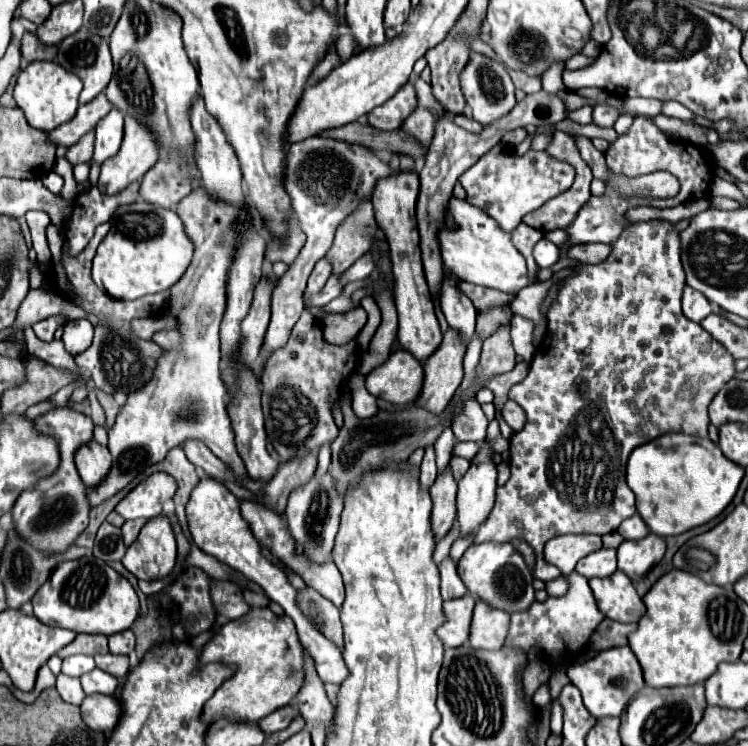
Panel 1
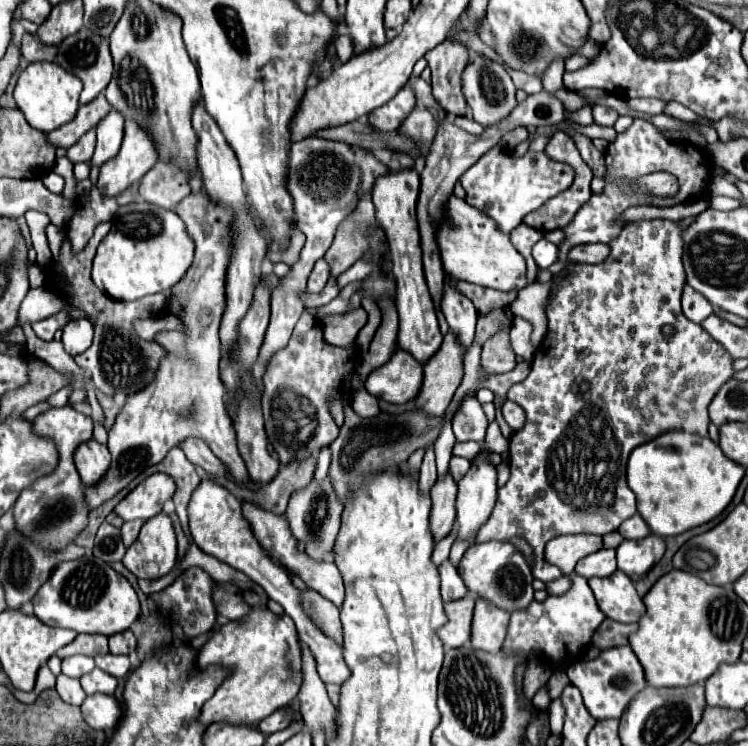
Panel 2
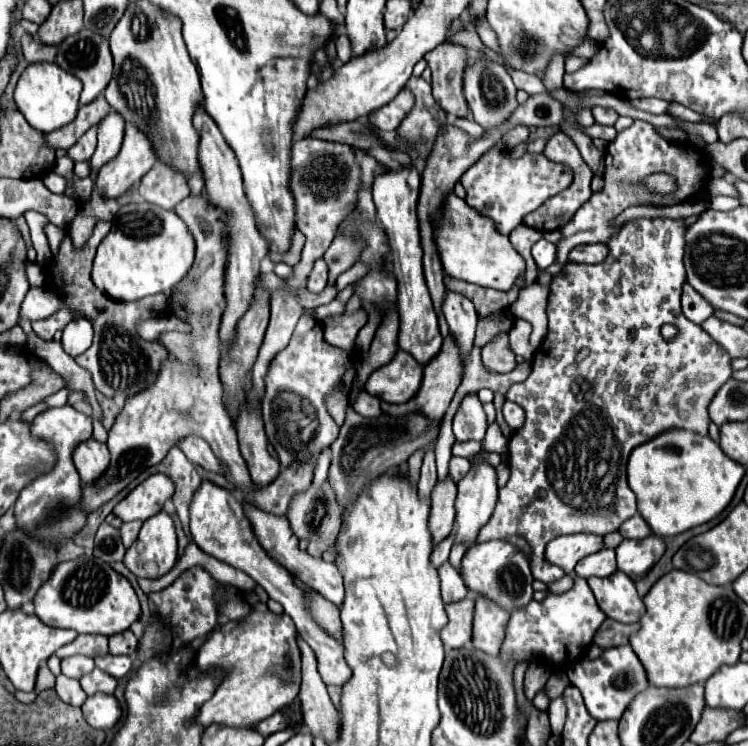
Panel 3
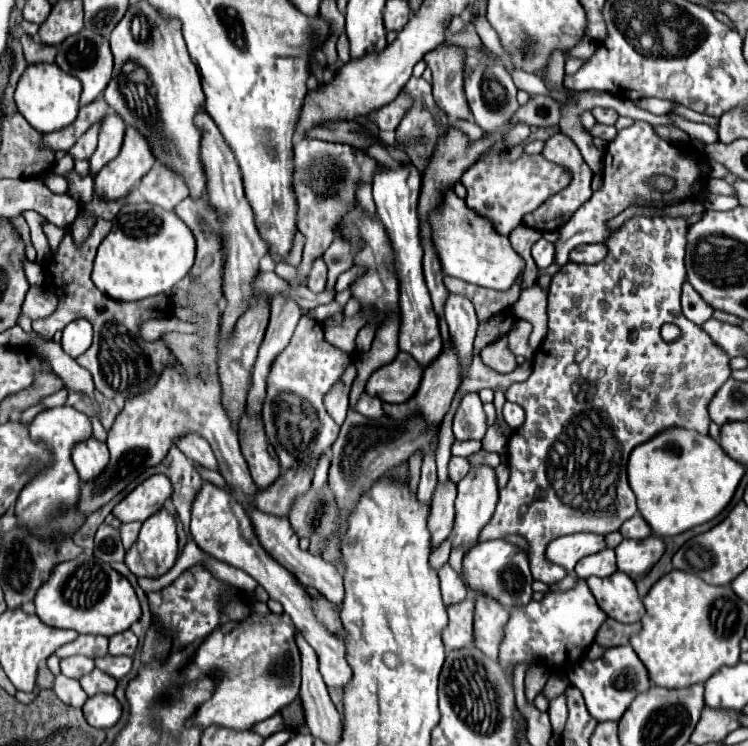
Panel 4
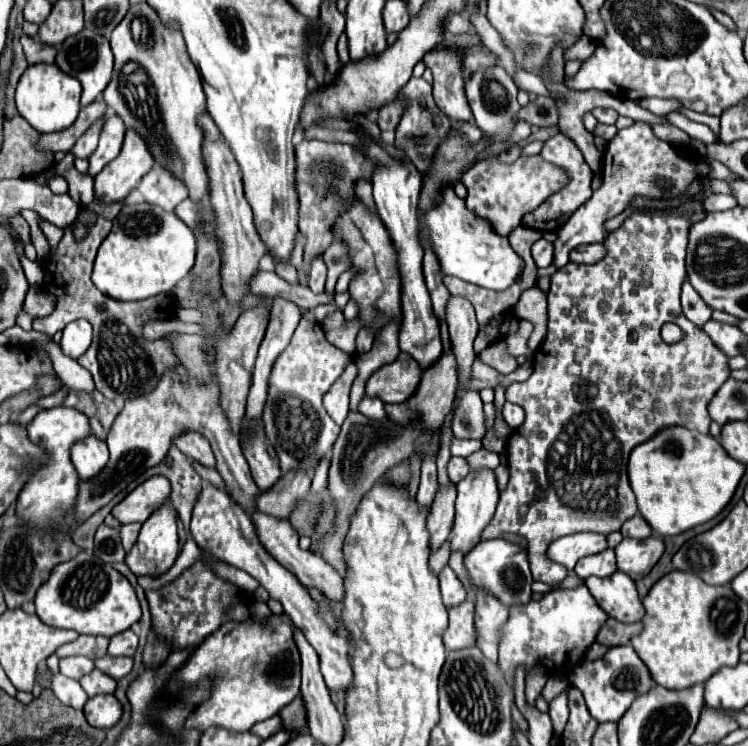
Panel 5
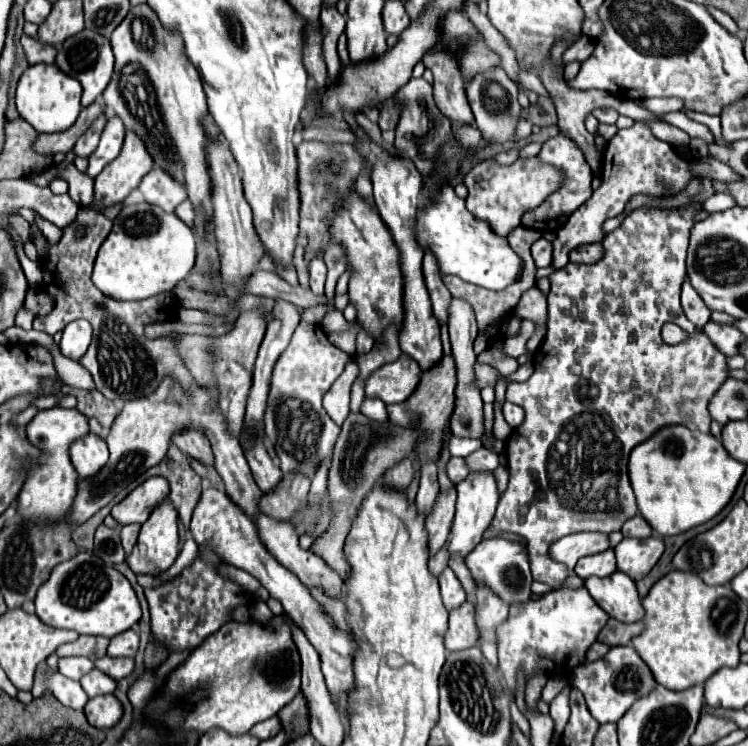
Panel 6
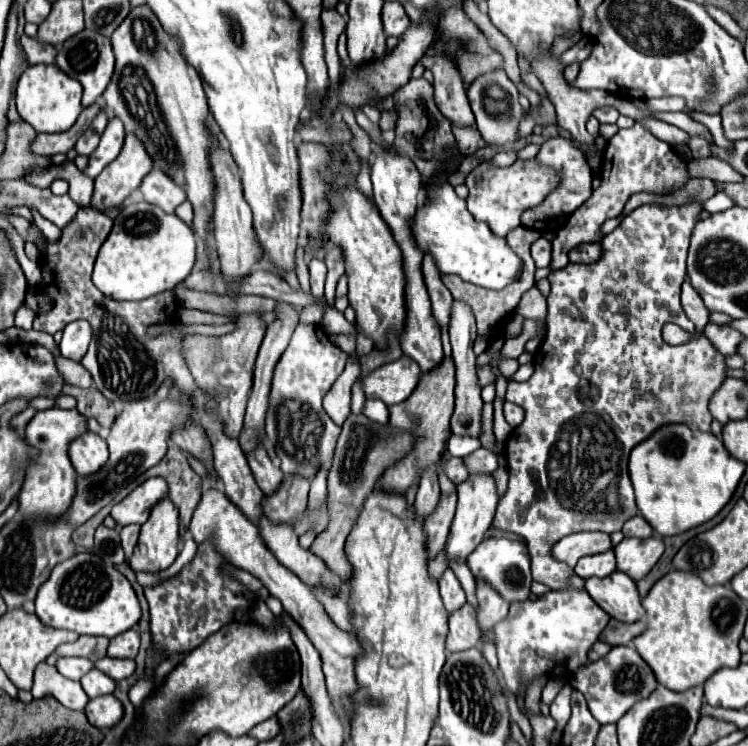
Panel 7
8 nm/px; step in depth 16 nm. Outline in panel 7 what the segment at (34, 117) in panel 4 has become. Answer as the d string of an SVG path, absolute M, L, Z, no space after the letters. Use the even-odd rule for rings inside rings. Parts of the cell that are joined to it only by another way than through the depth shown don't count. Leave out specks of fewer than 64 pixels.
M56 64L28 66L16 86L16 106L22 120L26 120L36 132L64 132L82 112L82 86L68 74L60 72Z

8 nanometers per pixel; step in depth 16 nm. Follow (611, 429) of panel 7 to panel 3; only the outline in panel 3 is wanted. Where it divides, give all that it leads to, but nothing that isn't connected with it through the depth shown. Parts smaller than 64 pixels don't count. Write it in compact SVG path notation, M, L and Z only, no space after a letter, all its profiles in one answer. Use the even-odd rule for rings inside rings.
M654 218L654 220L632 220L626 222L622 226L622 230L608 242L610 254L606 256L604 262L600 264L566 264L564 270L560 274L554 276L552 280L552 290L550 290L550 298L548 298L548 334L546 340L542 340L542 344L538 346L538 350L534 352L534 360L532 360L532 372L524 382L514 384L506 398L510 402L516 402L524 408L526 412L526 422L520 430L516 430L510 438L508 444L508 452L510 452L510 480L504 488L498 490L498 504L488 520L488 524L480 530L478 542L488 542L488 540L506 540L510 536L522 536L528 540L528 544L532 546L532 574L536 580L542 580L544 584L550 584L558 578L564 576L564 570L550 564L544 556L544 548L550 540L554 540L556 536L562 534L576 534L576 532L590 532L590 534L608 534L620 528L620 524L624 520L628 520L630 516L636 514L636 496L630 490L628 482L626 482L626 462L630 452L656 438L662 430L672 430L672 428L682 428L682 430L690 430L696 432L700 436L708 436L708 424L710 424L710 416L708 416L708 404L714 398L714 394L722 388L722 384L732 376L732 358L728 356L728 352L724 352L724 348L720 348L720 344L716 344L708 332L702 330L702 326L690 322L680 308L680 294L682 294L682 286L686 282L686 272L684 272L684 264L682 264L682 256L684 256L684 220L668 220L668 218ZM664 324L672 324L676 326L678 334L672 340L664 340L660 334L660 328Z

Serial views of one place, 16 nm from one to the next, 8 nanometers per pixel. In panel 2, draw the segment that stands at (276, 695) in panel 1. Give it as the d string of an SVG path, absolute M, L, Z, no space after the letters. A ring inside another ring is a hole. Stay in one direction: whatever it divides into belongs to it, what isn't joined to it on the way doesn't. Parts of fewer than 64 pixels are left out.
M252 608L244 618L218 626L200 650L200 666L208 664L232 668L232 674L204 704L200 722L206 726L220 720L236 726L258 724L272 712L292 704L302 684L302 648L292 618L276 616L268 608Z

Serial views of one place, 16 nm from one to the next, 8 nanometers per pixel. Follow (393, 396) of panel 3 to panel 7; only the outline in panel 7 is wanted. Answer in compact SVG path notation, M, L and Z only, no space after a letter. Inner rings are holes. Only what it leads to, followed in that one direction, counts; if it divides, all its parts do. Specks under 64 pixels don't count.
M402 354L396 362L384 364L364 378L364 394L366 398L382 400L388 406L400 404L414 392L420 374L422 372L416 368L416 362Z

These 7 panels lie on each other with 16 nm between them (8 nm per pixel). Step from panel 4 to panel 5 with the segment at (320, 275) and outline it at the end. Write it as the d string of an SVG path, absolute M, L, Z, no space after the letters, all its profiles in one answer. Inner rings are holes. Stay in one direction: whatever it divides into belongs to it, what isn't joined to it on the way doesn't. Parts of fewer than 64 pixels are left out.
M316 258L312 262L312 268L310 268L310 274L308 274L308 288L316 294L324 292L325 283L327 278L327 266L324 264L322 258Z

